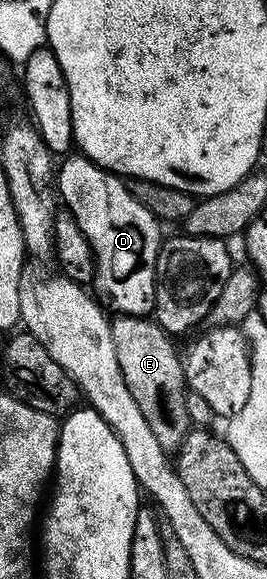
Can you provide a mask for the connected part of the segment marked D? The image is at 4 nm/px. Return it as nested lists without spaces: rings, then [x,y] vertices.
[[[71,153],[57,167],[57,195],[62,206],[77,217],[81,233],[89,237],[95,254],[94,298],[100,307],[115,315],[147,315],[155,305],[155,266],[161,246],[160,220],[156,219],[128,189],[126,182],[113,171],[98,167],[82,153]]]

